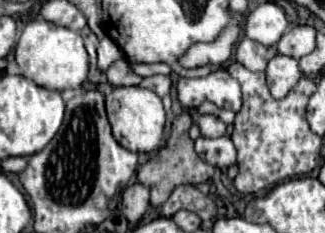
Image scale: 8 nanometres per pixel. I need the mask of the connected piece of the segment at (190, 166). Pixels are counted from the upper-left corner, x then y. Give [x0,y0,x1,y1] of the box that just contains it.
[137,112,215,208]

